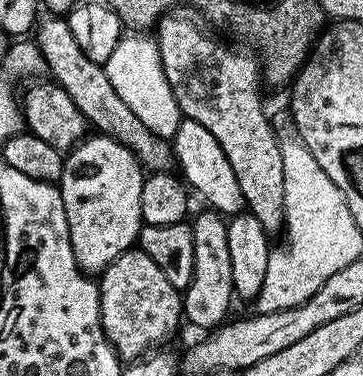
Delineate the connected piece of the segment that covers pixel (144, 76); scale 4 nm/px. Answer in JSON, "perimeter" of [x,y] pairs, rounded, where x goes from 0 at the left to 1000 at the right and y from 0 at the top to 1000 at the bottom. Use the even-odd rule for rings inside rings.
{"perimeter":[[[408,93],[375,96],[386,98],[333,96],[314,154],[320,184],[314,178],[300,181],[298,205],[309,213],[309,229],[320,234],[320,247],[336,263],[336,274],[347,274],[358,285],[358,295],[369,295],[369,306],[380,306],[380,316],[391,316],[391,327],[413,351],[433,354],[438,364],[471,370],[479,364],[482,351],[490,348],[493,327],[501,319],[496,287],[479,263],[479,242],[468,242],[457,189],[446,189],[446,157],[427,106]]]}

